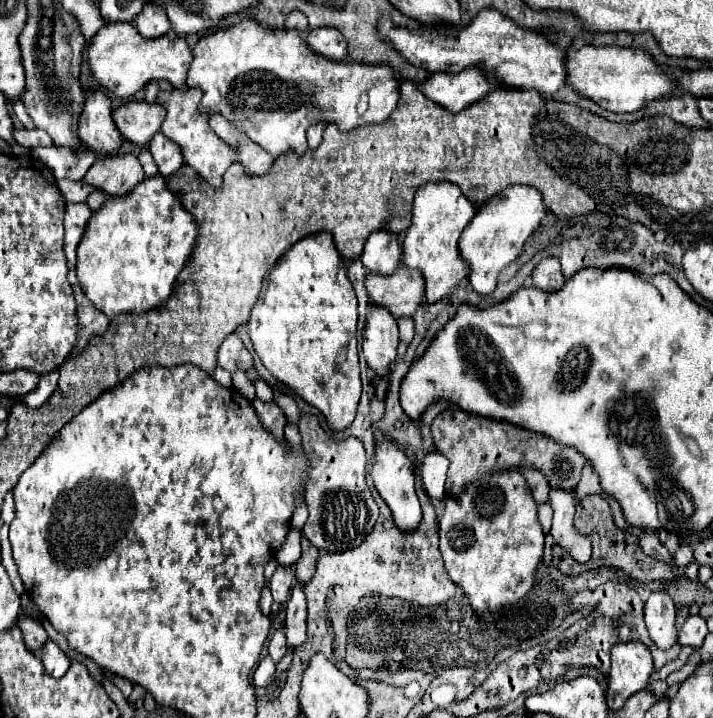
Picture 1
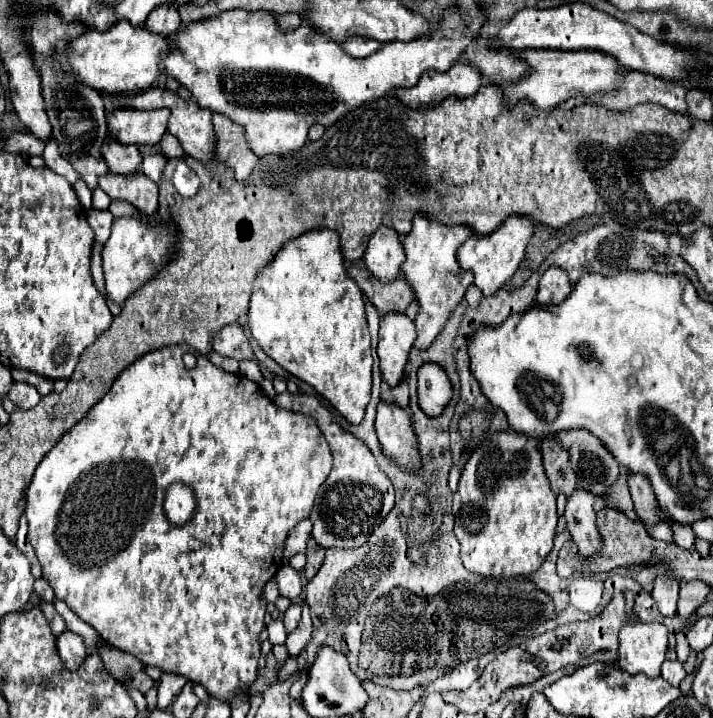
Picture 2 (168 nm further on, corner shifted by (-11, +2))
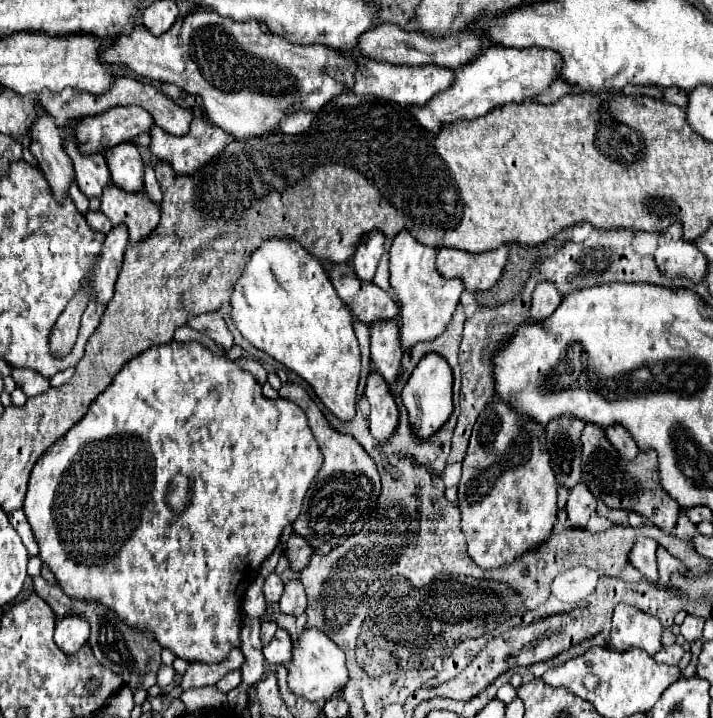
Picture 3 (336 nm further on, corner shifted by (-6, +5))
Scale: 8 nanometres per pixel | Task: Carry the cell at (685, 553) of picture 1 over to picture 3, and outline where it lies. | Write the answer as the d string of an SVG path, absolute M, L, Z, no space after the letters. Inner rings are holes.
M590 422L586 424L586 428L582 432L582 448L584 448L582 450L582 478L598 500L602 500L608 508L624 508L624 510L644 514L660 530L664 530L668 534L674 532L680 506L660 486L658 458L656 458L654 450L646 450L646 452L638 450L636 458L628 462L628 460L620 458L618 450L614 450L610 440L606 438L604 430Z

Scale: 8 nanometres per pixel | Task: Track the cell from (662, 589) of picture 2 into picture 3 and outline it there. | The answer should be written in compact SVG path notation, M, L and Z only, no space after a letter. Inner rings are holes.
M638 536L632 550L628 552L628 560L648 582L658 580L658 564L656 564L656 546L658 542L648 536Z

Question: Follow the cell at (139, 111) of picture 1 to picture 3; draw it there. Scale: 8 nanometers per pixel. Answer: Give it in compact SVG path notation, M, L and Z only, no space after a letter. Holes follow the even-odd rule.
M114 106L102 114L82 118L74 126L74 138L80 152L94 154L130 142L134 136L148 132L152 118L138 106Z

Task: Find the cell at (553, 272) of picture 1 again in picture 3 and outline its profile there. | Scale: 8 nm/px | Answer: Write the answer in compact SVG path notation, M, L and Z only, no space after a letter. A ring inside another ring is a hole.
M540 282L532 292L532 308L530 308L530 322L542 322L560 306L562 296L558 294L552 282Z

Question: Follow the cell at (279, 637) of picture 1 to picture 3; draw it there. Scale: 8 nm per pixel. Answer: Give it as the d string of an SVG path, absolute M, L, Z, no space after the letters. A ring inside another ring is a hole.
M298 578L286 582L284 594L282 594L278 604L280 604L280 610L284 614L292 614L292 616L304 614L304 610L306 610L306 592L304 592L304 586Z

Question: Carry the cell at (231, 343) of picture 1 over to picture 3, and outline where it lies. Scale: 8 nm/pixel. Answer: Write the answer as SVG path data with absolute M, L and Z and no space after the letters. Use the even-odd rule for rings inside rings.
M206 312L206 314L194 316L194 318L188 320L188 326L190 326L192 330L204 332L210 340L214 340L214 342L216 342L218 346L222 346L222 348L234 346L234 340L232 340L230 330L226 328L226 322L224 322L216 312Z

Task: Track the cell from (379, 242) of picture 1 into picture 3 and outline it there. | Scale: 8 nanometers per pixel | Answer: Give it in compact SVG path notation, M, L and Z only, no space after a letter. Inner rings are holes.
M378 230L364 234L360 238L360 244L358 244L354 258L352 258L352 266L354 266L356 276L364 282L372 282L382 254L384 254L384 234Z

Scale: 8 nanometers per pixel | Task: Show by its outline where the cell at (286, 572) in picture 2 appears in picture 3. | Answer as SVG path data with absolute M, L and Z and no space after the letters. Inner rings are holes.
M270 574L266 580L264 580L264 598L266 598L266 602L268 604L276 604L278 600L280 600L280 596L282 596L282 590L284 590L284 582L280 580L280 576L278 574Z

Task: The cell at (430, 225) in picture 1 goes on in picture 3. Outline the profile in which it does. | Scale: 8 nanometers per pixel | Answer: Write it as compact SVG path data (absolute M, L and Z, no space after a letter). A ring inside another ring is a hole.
M402 230L390 248L390 286L400 304L400 342L410 348L418 342L432 340L448 326L460 294L464 290L460 280L446 280L436 270L436 248L416 242L408 230Z

